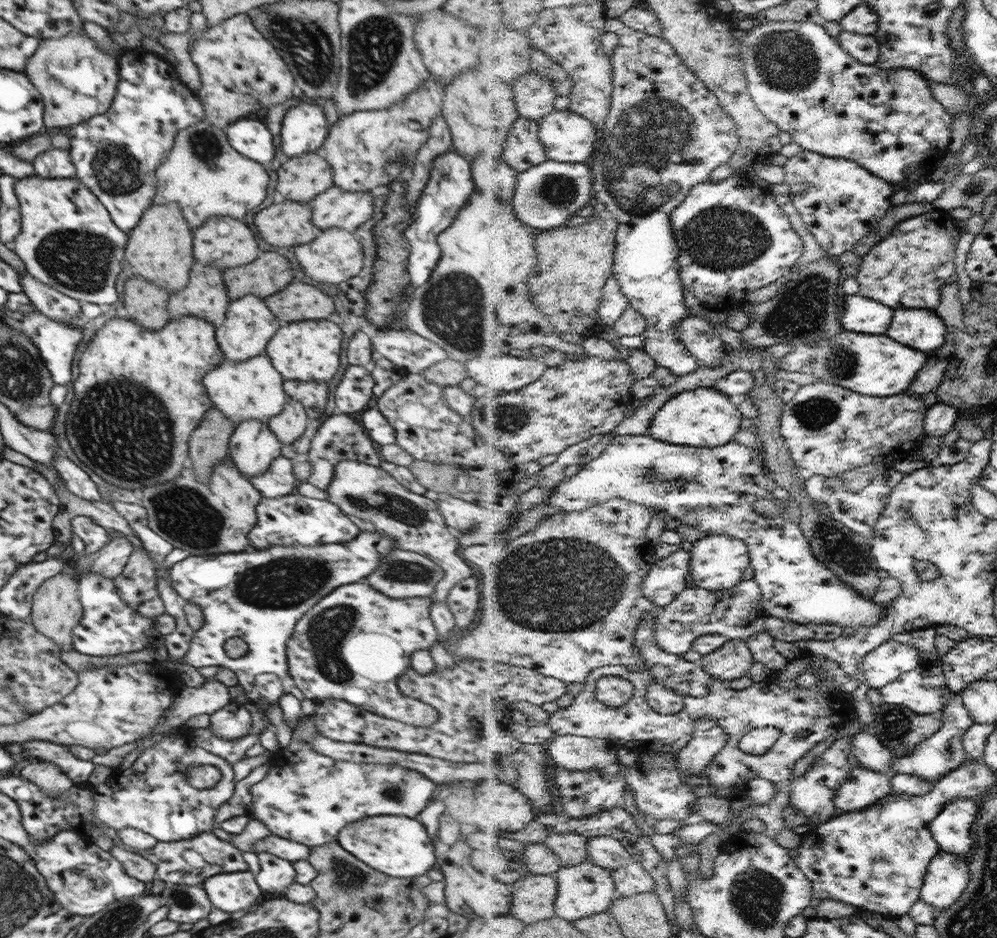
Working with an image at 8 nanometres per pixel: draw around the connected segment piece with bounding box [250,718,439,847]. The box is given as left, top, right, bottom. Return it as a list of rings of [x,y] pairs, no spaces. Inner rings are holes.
[[[311,718],[303,720],[302,723],[298,724],[297,727],[293,729],[290,744],[286,747],[280,748],[275,753],[273,761],[270,764],[270,768],[268,769],[268,772],[263,780],[258,781],[250,787],[250,792],[253,796],[251,817],[256,818],[256,820],[260,820],[260,822],[262,822],[262,824],[270,830],[270,835],[280,836],[280,838],[284,838],[286,840],[294,840],[294,842],[304,844],[307,847],[322,846],[323,844],[337,840],[340,830],[348,824],[355,823],[356,820],[366,818],[366,816],[382,816],[382,814],[392,814],[392,816],[408,816],[408,818],[416,818],[416,816],[418,816],[418,814],[420,814],[420,812],[428,806],[428,803],[432,798],[434,798],[439,790],[439,786],[437,786],[435,782],[432,782],[432,780],[426,778],[426,776],[420,774],[420,772],[416,772],[416,770],[400,767],[399,765],[354,763],[350,761],[336,760],[334,758],[330,758],[330,756],[320,754],[316,751],[316,749],[314,749],[314,747],[312,747],[312,745],[310,745],[310,743],[308,743],[310,742],[310,738],[314,738],[314,736],[318,735],[318,727],[316,727],[314,720],[311,720]]]

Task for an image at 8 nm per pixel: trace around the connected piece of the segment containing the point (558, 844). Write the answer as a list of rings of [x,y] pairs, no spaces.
[[[555,832],[548,835],[546,843],[560,856],[564,867],[590,860],[590,840],[583,834]]]

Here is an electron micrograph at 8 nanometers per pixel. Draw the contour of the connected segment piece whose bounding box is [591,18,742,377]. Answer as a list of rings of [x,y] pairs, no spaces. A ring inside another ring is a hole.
[[[620,18],[608,19],[607,31],[620,35],[620,44],[618,44],[616,54],[613,56],[613,64],[615,65],[615,95],[613,96],[611,116],[608,119],[607,126],[601,130],[604,144],[602,144],[602,141],[599,143],[598,154],[600,154],[600,160],[596,160],[595,157],[591,162],[595,172],[596,197],[607,206],[607,209],[619,222],[619,232],[617,233],[618,248],[615,256],[615,277],[620,280],[620,286],[622,286],[622,290],[630,298],[632,305],[638,311],[644,313],[648,319],[649,327],[645,334],[646,342],[644,347],[661,366],[669,368],[671,372],[681,377],[682,375],[687,375],[698,370],[702,366],[702,362],[688,350],[688,346],[684,344],[684,340],[678,336],[680,323],[686,321],[691,314],[688,309],[688,304],[686,304],[687,292],[681,270],[680,255],[682,248],[676,239],[676,228],[674,228],[674,222],[672,222],[672,213],[692,194],[694,187],[703,182],[710,181],[712,174],[717,168],[731,162],[731,159],[736,154],[736,150],[740,146],[740,142],[742,142],[740,127],[738,127],[738,121],[724,109],[720,98],[714,92],[711,92],[704,79],[692,70],[692,67],[683,59],[683,56],[676,50],[676,47],[665,39],[664,35],[650,35],[646,32],[636,30],[627,26]]]

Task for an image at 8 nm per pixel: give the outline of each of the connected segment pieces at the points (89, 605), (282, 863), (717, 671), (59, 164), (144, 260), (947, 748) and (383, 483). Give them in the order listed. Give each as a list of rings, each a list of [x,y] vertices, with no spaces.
[[[83,575],[79,582],[79,600],[83,606],[83,617],[79,626],[73,629],[73,650],[90,656],[115,656],[125,652],[140,652],[143,648],[152,648],[148,631],[155,626],[155,620],[140,616],[136,610],[132,610],[116,591],[116,586],[112,579],[102,577],[101,575]]]
[[[258,852],[257,856],[260,870],[255,875],[255,881],[264,897],[285,896],[286,889],[296,878],[293,862],[268,852]]]
[[[739,638],[729,639],[722,648],[705,656],[704,667],[712,673],[712,676],[727,682],[746,677],[746,674],[752,670],[752,666],[756,664],[751,647],[751,641]]]
[[[54,148],[42,152],[32,162],[34,175],[42,178],[73,178],[76,167],[67,150]]]
[[[176,203],[151,204],[140,217],[136,228],[128,232],[127,240],[124,261],[132,266],[135,274],[164,288],[170,295],[188,284],[196,260],[192,248],[193,232]]]
[[[952,691],[952,699],[948,700],[947,706],[944,706],[940,719],[943,721],[943,726],[940,727],[940,730],[935,732],[926,742],[920,744],[912,755],[899,758],[894,757],[895,773],[916,773],[933,783],[944,776],[944,774],[962,766],[969,759],[963,747],[963,738],[973,722],[969,710],[963,703],[961,693]]]
[[[342,460],[336,467],[330,486],[325,491],[328,501],[348,517],[361,531],[380,532],[394,539],[394,548],[415,552],[436,562],[445,573],[436,590],[430,594],[431,602],[447,602],[447,596],[454,584],[472,576],[470,562],[456,542],[457,533],[446,526],[444,517],[438,511],[438,504],[426,496],[409,492],[382,468]]]

